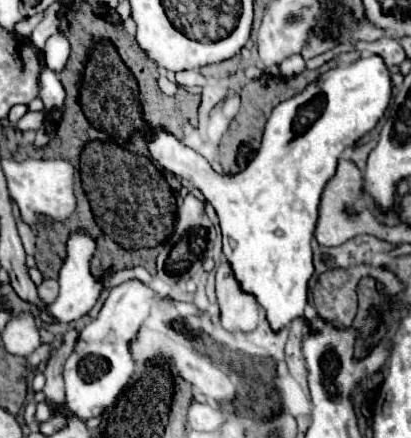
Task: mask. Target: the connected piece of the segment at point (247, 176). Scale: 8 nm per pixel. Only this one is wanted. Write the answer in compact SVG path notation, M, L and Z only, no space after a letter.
M365 57L351 65L339 65L325 71L317 81L307 85L299 95L279 103L263 133L263 143L255 159L237 175L219 175L211 165L193 149L183 145L177 137L163 129L155 129L149 137L149 151L153 159L167 171L193 183L205 199L215 207L219 227L223 235L223 253L231 263L233 275L243 291L255 297L265 311L269 327L273 331L285 329L293 319L303 319L307 305L307 283L313 275L311 239L317 223L319 197L325 183L333 177L337 159L345 147L351 147L367 131L371 131L383 117L391 101L391 79L381 57Z

